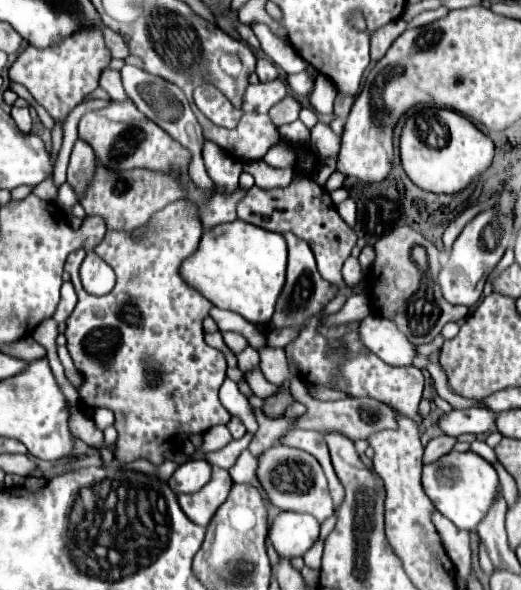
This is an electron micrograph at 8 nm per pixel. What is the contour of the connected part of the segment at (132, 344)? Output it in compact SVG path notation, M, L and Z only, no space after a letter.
M178 200L150 218L150 230L142 240L134 240L128 232L106 232L104 240L94 252L116 272L116 286L106 296L92 296L80 284L80 264L86 250L76 250L68 256L64 270L72 276L72 284L78 294L78 304L66 320L66 346L72 362L82 376L78 386L80 402L88 410L108 408L114 412L114 428L118 432L114 458L118 462L132 462L146 458L154 466L164 462L164 454L174 450L176 444L184 444L192 434L204 434L208 428L226 425L230 412L222 406L218 392L226 378L224 354L204 342L202 320L208 316L212 304L194 288L190 288L178 274L180 262L186 254L192 254L200 242L202 226L196 208L190 202Z

